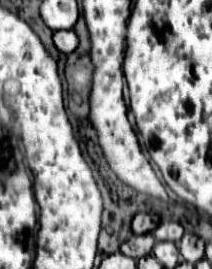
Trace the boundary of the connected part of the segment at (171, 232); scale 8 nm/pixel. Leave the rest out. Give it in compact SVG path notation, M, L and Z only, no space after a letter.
M162 222L162 224L158 224L156 230L152 230L152 236L156 240L172 240L176 244L180 242L182 234L184 234L184 228L180 222Z

